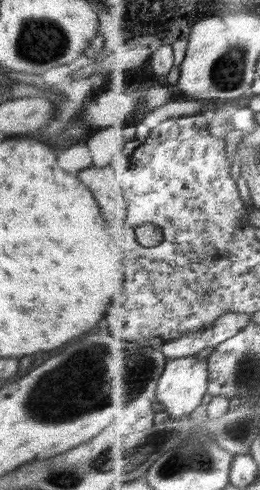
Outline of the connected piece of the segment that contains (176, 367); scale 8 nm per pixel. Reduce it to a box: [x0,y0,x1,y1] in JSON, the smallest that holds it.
[158,356,210,419]

